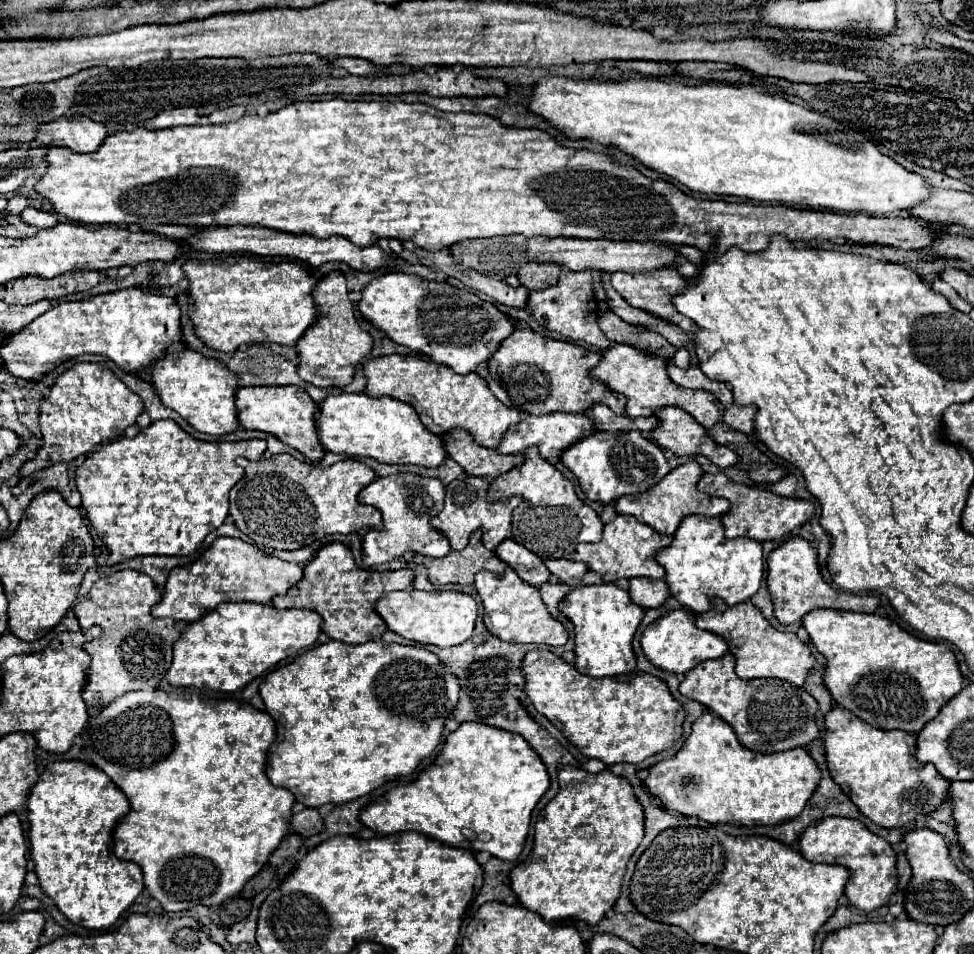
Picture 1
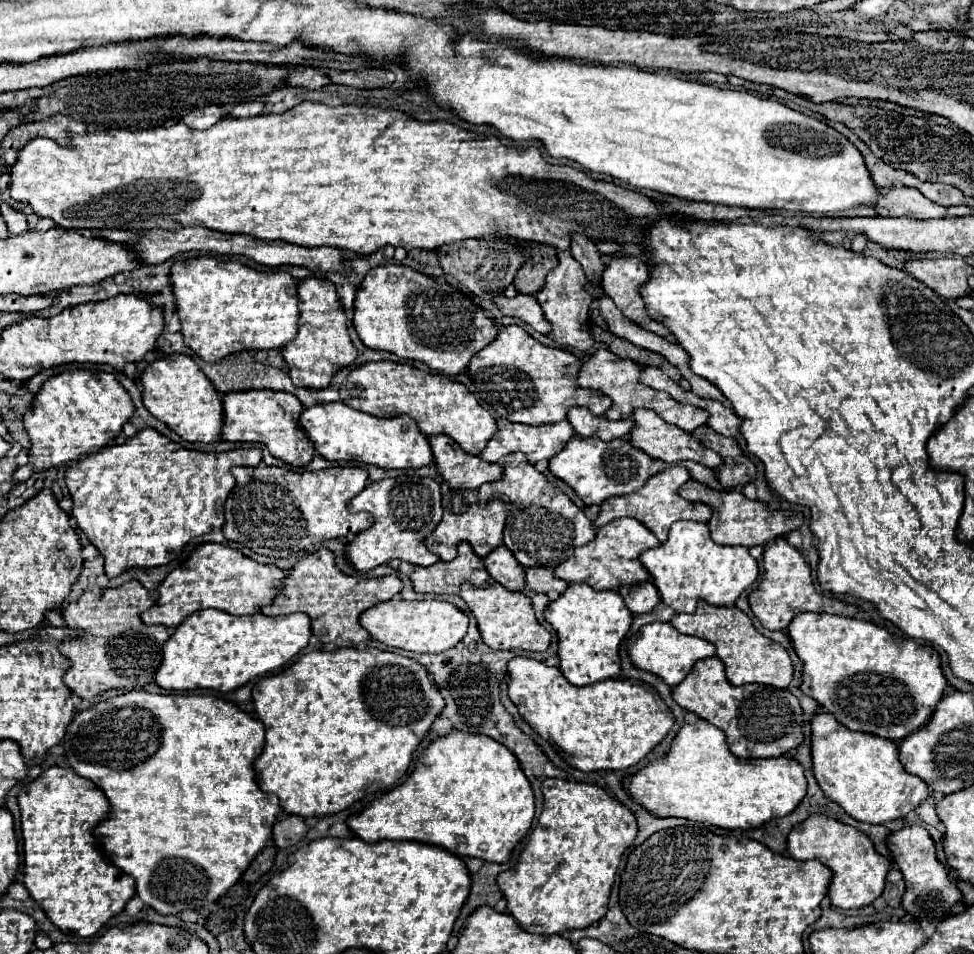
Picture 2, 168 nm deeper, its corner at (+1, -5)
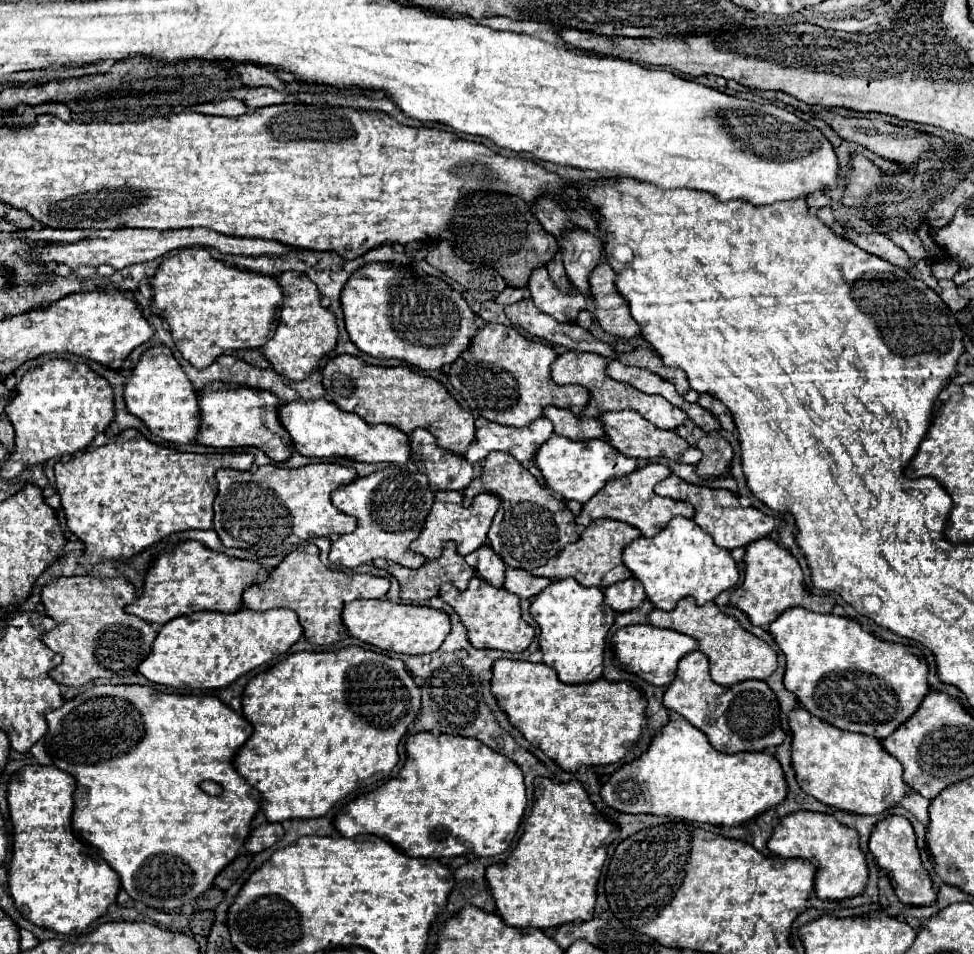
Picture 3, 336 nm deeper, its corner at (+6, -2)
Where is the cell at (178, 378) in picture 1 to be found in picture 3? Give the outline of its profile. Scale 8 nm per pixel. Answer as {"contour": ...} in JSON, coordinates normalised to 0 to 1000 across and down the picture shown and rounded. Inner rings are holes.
{"contour":[[[159,362],[151,366],[141,383],[137,385],[134,395],[128,401],[128,422],[130,429],[141,435],[157,456],[176,462],[180,466],[198,464],[206,448],[206,431],[202,410],[192,397],[190,389],[184,385],[176,366],[169,362]]]}

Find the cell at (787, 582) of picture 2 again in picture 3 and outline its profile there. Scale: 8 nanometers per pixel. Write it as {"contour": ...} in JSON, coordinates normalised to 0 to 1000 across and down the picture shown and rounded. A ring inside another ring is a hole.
{"contour":[[[785,563],[779,567],[773,567],[767,573],[765,582],[765,609],[759,617],[751,624],[751,634],[765,640],[773,655],[790,657],[794,649],[798,649],[806,638],[810,636],[826,636],[835,643],[853,643],[857,636],[855,626],[839,626],[831,619],[826,619],[824,613],[824,601],[818,586],[804,575],[798,567]]]}

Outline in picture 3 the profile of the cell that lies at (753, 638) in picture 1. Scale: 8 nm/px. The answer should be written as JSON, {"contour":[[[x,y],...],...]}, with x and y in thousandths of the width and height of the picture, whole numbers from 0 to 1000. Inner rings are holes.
{"contour":[[[703,626],[695,632],[693,640],[670,638],[666,643],[666,653],[714,668],[718,672],[718,680],[728,689],[730,712],[738,718],[755,718],[757,714],[765,712],[787,712],[798,701],[798,684],[794,678],[765,661],[755,647],[744,645],[732,630],[718,636],[711,626]]]}

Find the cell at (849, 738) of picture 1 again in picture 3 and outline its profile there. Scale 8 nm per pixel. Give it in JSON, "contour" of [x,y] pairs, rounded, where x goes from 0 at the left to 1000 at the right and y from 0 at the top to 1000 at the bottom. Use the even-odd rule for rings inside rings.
{"contour":[[[829,743],[812,745],[810,762],[814,766],[814,806],[818,808],[818,819],[822,821],[822,827],[829,833],[835,833],[843,842],[859,846],[863,850],[880,852],[880,854],[898,854],[923,844],[927,835],[933,831],[933,823],[927,819],[925,800],[919,794],[915,794],[911,787],[907,787],[907,781],[902,775],[896,775],[894,770],[863,766],[839,754]]]}

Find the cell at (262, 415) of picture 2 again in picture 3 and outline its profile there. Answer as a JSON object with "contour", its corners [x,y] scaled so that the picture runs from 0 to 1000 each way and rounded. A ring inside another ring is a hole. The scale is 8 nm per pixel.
{"contour":[[[217,401],[204,410],[204,427],[206,427],[206,452],[202,458],[204,466],[215,469],[264,469],[280,483],[295,483],[303,469],[299,460],[278,454],[274,448],[274,435],[284,433],[289,427],[289,418],[278,410],[258,408],[258,406],[239,406],[233,401]]]}

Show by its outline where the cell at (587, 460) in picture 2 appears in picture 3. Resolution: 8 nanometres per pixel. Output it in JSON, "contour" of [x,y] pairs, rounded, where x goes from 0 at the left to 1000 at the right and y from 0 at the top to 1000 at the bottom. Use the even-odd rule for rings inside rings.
{"contour":[[[568,456],[560,466],[553,469],[553,473],[549,475],[549,485],[562,502],[562,508],[570,517],[576,517],[580,523],[588,523],[594,527],[603,527],[617,510],[631,502],[648,498],[654,492],[654,481],[642,479],[621,460],[588,462],[574,456]]]}

